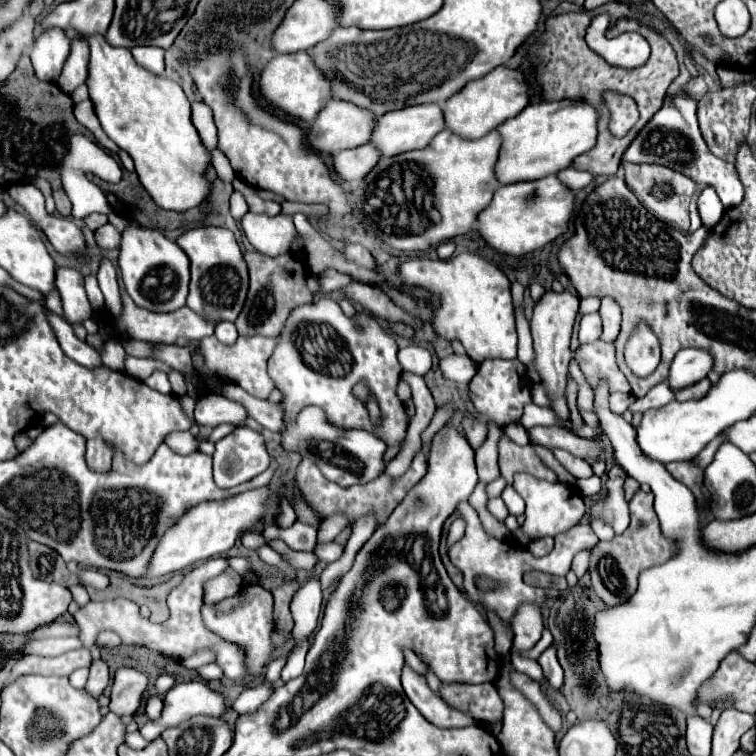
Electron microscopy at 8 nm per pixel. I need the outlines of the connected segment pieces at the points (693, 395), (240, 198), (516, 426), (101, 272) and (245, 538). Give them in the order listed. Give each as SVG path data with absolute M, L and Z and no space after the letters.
M702 379L702 381L694 383L694 385L688 385L688 387L680 389L680 391L676 391L676 399L678 401L700 399L700 397L704 397L708 393L708 389L710 389L710 379Z
M234 191L232 197L230 197L230 213L232 213L232 217L238 221L238 219L242 219L242 215L246 211L248 211L248 205L246 205L244 195L238 193L238 191Z
M518 421L510 423L508 427L504 427L504 431L506 431L506 435L508 435L516 445L528 445L528 443L530 443L526 429L524 429Z
M108 259L100 261L100 269L98 269L98 283L100 289L104 293L106 299L106 309L116 317L122 311L122 303L120 303L120 293L118 293L118 281L116 281L116 269Z
M248 531L248 535L242 535L242 545L246 547L246 549L258 549L260 545L266 545L268 541L264 541L264 537L262 537L262 533L258 533L258 531Z

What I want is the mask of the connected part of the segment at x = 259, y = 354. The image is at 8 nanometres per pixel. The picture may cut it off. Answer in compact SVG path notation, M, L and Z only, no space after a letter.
M214 335L204 337L200 341L200 355L204 359L206 371L212 375L214 381L230 381L234 385L240 385L246 389L250 395L258 399L268 399L268 395L274 389L274 381L266 373L266 363L272 355L272 351L278 345L278 337L262 337L262 335L248 335L248 337L238 337L234 345L222 345Z

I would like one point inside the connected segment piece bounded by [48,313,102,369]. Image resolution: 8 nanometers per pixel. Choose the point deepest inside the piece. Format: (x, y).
(77, 350)

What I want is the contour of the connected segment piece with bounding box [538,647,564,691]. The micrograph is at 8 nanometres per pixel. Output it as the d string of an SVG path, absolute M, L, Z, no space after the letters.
M550 647L548 651L544 651L544 655L538 659L538 663L540 663L540 667L544 671L544 677L550 683L550 687L558 691L562 687L564 673L562 673L562 667L560 667L560 663L556 659L556 649Z

